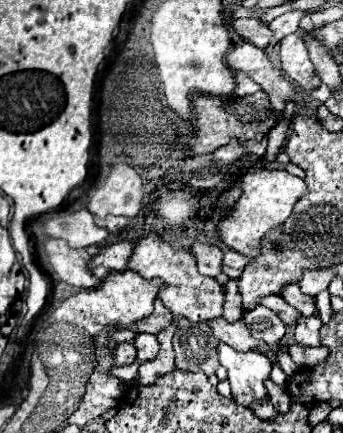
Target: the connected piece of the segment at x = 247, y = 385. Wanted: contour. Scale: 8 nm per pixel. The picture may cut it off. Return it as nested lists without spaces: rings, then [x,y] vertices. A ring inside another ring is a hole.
[[[219,344],[219,362],[229,372],[231,394],[237,404],[251,408],[267,398],[265,380],[273,364],[263,352],[237,352],[227,344]]]

